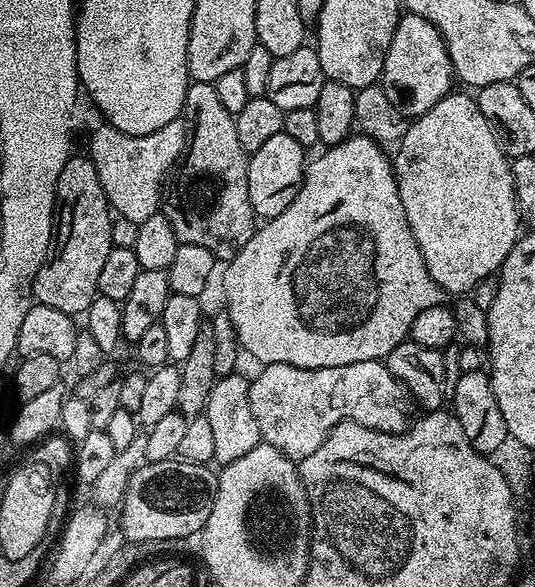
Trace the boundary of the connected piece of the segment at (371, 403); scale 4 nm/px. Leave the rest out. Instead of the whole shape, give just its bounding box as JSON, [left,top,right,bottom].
[248,361,411,462]

